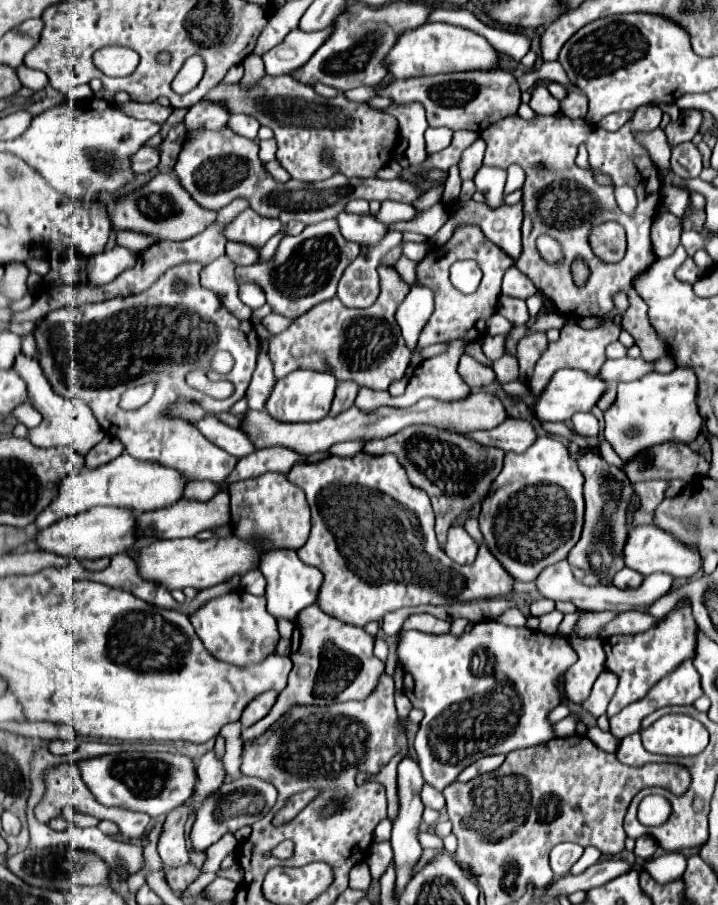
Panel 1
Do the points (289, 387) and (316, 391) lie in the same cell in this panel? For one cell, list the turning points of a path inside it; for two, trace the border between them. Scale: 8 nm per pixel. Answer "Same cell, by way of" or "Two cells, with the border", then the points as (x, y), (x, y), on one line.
Same cell, by way of (303, 393)

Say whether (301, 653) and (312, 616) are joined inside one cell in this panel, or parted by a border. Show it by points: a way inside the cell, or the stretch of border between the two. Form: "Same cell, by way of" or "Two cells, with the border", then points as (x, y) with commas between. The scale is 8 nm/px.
Same cell, by way of (308, 635)

